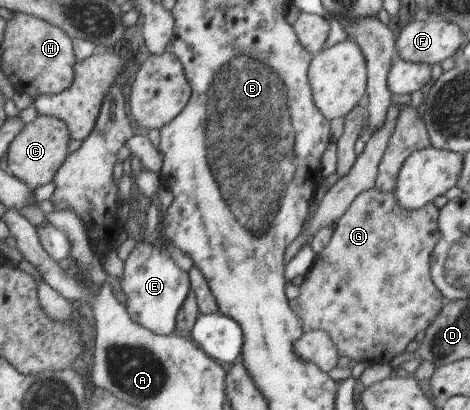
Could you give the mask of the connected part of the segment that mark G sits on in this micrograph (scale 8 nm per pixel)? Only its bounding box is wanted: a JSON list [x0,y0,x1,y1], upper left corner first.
[289,187,443,363]

